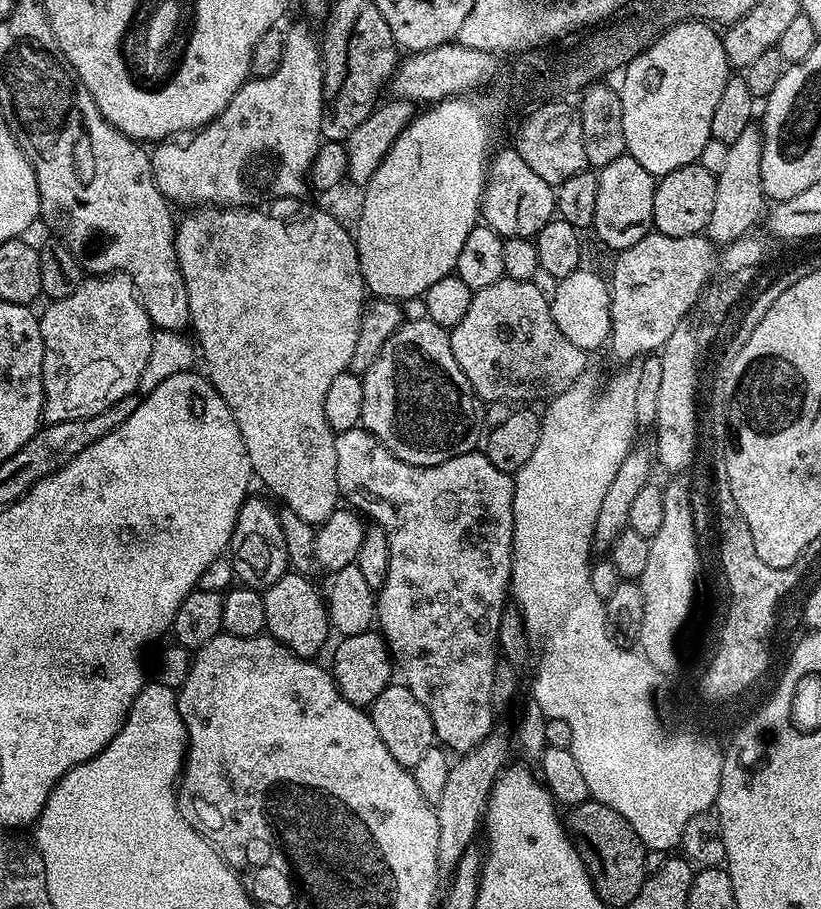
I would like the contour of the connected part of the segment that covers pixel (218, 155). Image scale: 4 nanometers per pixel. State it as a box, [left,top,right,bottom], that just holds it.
[152,24,324,208]

